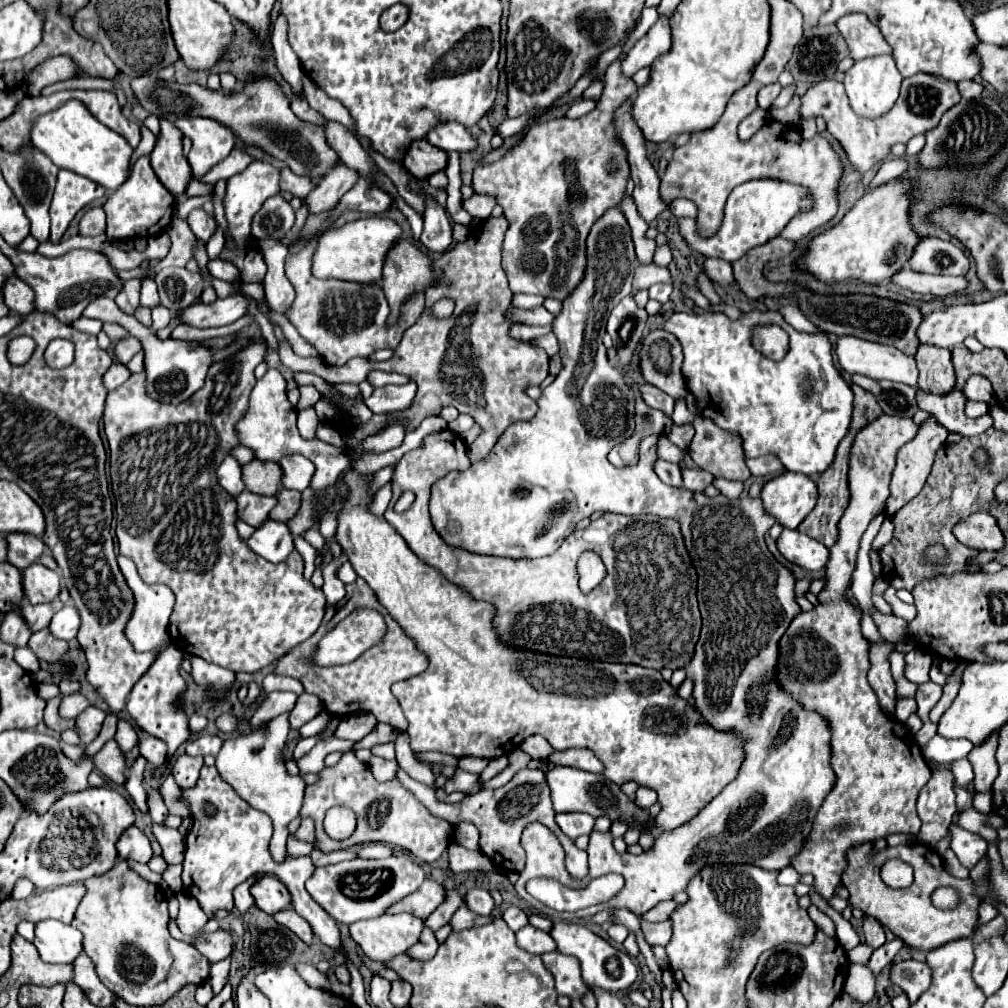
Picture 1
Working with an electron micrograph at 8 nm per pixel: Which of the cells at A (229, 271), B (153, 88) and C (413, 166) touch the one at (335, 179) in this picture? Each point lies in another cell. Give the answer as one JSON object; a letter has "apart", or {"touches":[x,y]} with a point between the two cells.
{"A":"apart","B":{"touches":[326,174]},"C":"apart"}

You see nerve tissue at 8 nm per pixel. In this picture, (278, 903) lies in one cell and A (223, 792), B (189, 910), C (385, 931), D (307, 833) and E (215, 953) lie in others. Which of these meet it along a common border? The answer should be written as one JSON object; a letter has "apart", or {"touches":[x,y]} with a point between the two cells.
{"A":{"touches":[283,884]},"B":"apart","C":"apart","D":"apart","E":"apart"}

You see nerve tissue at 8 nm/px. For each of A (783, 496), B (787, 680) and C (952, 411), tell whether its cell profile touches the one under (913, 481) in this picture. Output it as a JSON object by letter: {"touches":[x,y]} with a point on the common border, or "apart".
{"A":"apart","B":{"touches":[894,466]},"C":{"touches":[941,423]}}

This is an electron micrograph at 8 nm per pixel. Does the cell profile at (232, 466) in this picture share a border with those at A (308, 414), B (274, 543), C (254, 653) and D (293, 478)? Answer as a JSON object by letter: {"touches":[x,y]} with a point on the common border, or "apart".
{"A":"apart","B":"apart","C":{"touches":[218,480]},"D":"apart"}

